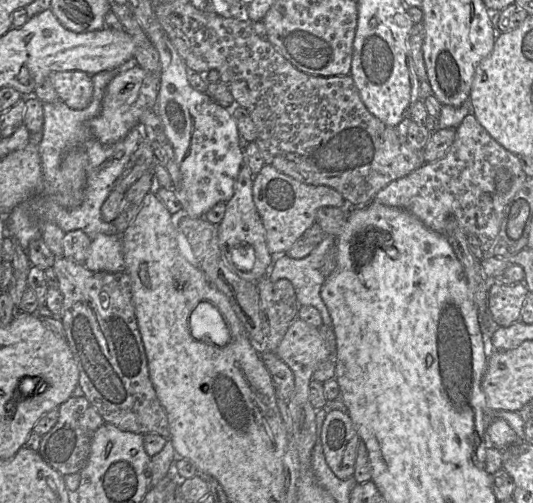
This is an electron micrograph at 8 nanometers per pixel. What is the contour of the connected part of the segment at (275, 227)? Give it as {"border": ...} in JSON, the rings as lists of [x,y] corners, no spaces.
{"border":[[[265,164],[253,178],[253,200],[266,230],[266,245],[271,254],[287,252],[305,231],[316,223],[316,213],[321,207],[347,205],[335,189],[324,185],[309,185]]]}

